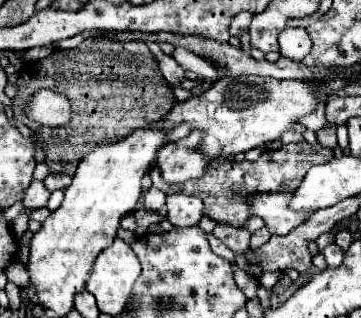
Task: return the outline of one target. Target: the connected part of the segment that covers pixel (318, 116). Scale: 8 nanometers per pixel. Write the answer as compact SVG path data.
M322 106L322 108L316 108L314 116L308 116L306 120L302 120L302 124L304 124L306 128L314 130L314 132L322 130L324 126L328 126L328 120L326 120L326 116L324 116L324 106Z

